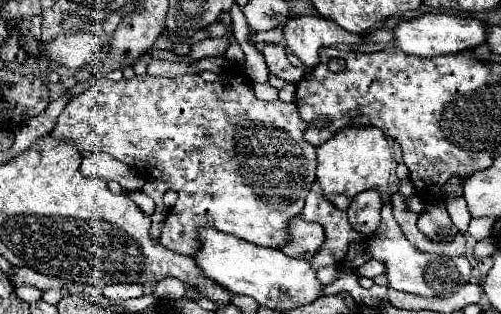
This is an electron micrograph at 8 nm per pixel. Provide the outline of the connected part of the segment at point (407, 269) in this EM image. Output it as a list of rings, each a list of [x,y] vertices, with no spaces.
[[[390,204],[382,206],[382,222],[376,234],[368,240],[370,252],[374,260],[380,260],[384,264],[384,274],[388,276],[388,286],[400,292],[410,292],[418,296],[450,296],[460,286],[468,282],[470,274],[470,262],[466,258],[450,258],[440,254],[424,254],[416,250],[406,236],[402,234],[398,222],[392,216]]]

